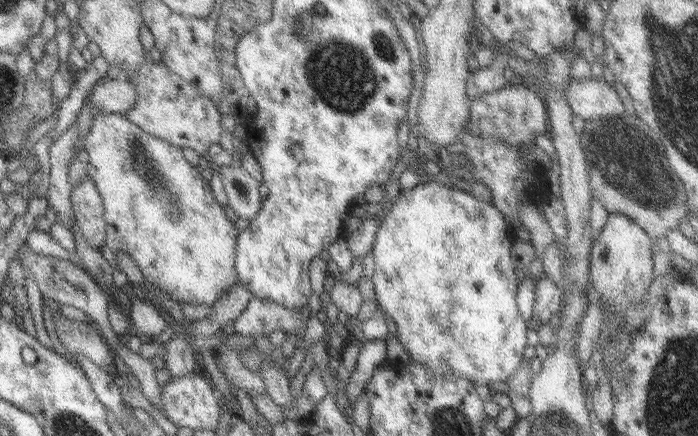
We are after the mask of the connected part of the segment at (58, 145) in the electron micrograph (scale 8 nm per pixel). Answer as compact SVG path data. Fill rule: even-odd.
M77 118L75 123L67 131L57 136L55 141L49 146L49 187L45 194L48 201L49 215L52 222L69 229L73 223L74 212L71 202L73 201L73 187L68 183L68 168L71 157L71 148L77 140Z

